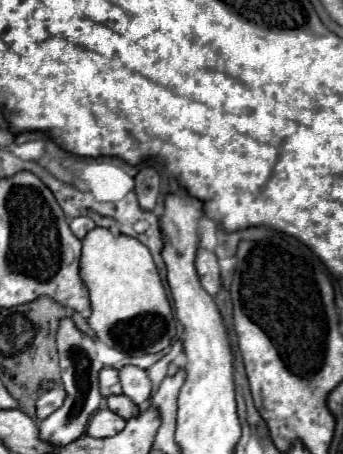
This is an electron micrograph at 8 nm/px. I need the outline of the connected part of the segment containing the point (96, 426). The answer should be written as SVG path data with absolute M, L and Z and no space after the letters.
M100 408L88 422L88 436L92 438L108 438L118 434L126 426L126 420L122 420L118 414L114 414L108 408Z

